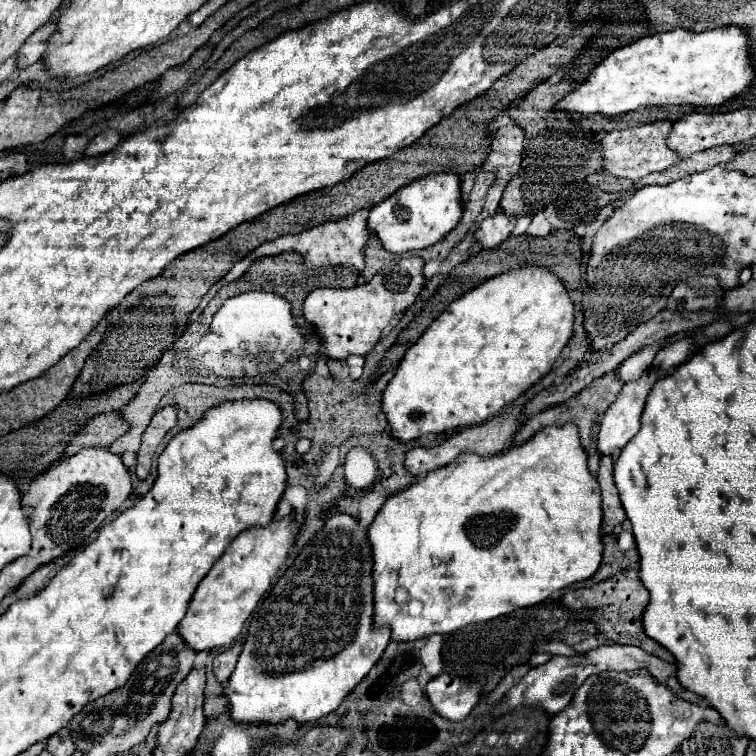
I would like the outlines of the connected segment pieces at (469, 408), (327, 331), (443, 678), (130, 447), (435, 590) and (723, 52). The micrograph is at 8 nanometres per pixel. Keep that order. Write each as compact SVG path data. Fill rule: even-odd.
M528 266L528 268L516 268L510 272L504 272L500 276L494 276L490 280L486 280L484 284L476 286L474 290L470 290L468 294L460 296L458 300L454 300L430 326L428 330L418 338L416 344L412 344L408 348L408 352L404 354L404 360L398 364L394 376L390 378L388 386L384 388L382 394L382 412L388 420L390 426L390 434L400 440L400 442L410 442L420 438L422 434L440 434L444 430L450 428L458 428L458 426L472 426L472 424L480 424L484 420L488 420L490 416L498 414L504 406L512 404L520 394L524 394L534 382L538 382L544 374L550 372L552 364L556 362L556 358L560 356L562 348L568 344L570 336L572 336L572 324L574 324L574 304L566 292L566 288L562 286L562 282L558 280L556 274L552 274L546 268L536 268L536 266Z
M418 256L388 262L370 282L354 288L318 288L304 300L304 318L316 328L322 338L324 354L330 360L346 360L352 354L368 354L380 340L382 330L390 324L396 312L414 304L424 286L424 262Z
M440 674L426 686L426 696L432 704L432 708L448 718L448 720L464 720L472 708L476 706L482 692L482 684L452 676L452 674Z
M166 350L164 356L160 358L160 362L148 372L148 378L146 378L144 384L140 386L138 394L120 410L120 418L128 422L130 430L128 430L128 434L124 434L122 438L118 438L116 444L108 446L108 450L114 452L114 454L118 454L118 456L122 456L124 452L138 452L140 440L142 440L142 432L144 432L146 426L150 424L150 420L152 420L152 416L154 416L154 412L156 412L156 406L158 406L160 398L168 392L168 388L178 386L178 384L184 384L184 376L180 376L180 372L176 372L176 352L174 352L174 350Z
M576 424L552 426L552 428L542 428L536 436L532 436L532 440L528 440L528 444L520 444L520 448L502 450L488 458L482 458L476 452L468 452L460 456L460 460L454 460L452 464L446 464L444 468L438 468L436 472L428 472L424 478L420 478L406 490L392 494L368 528L368 536L370 536L372 552L374 552L374 622L388 624L392 628L394 640L408 642L408 640L426 638L432 634L456 632L468 624L478 624L478 622L486 622L486 620L510 614L516 608L536 606L544 602L552 592L566 588L574 582L588 580L602 562L604 546L602 546L600 486L596 478L590 474L586 458L588 456L580 444ZM398 588L404 588L408 592L408 598L404 600L404 604L396 600Z
M676 28L644 36L608 54L582 84L554 106L554 110L612 118L642 106L690 104L714 108L750 88L752 78L754 68L748 56L748 36L744 28L714 28L700 34Z

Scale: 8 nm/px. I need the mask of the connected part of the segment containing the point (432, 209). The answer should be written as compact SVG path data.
M454 172L430 174L410 182L396 194L374 206L368 216L368 228L374 232L388 252L402 254L410 250L422 250L442 240L462 218L460 176Z

